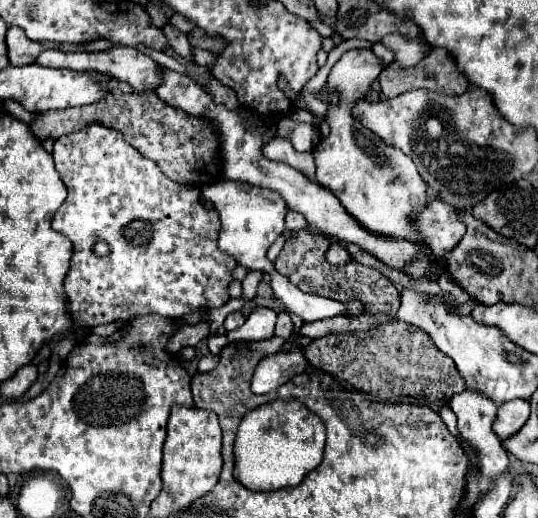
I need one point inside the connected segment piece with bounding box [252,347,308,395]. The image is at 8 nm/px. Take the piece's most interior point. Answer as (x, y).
(276, 369)

